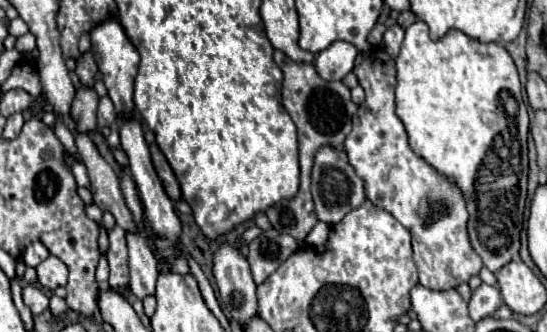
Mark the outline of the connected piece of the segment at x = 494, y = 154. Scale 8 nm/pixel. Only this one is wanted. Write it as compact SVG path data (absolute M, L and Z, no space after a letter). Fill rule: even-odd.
M415 21L405 29L405 39L397 63L395 113L403 121L409 145L429 165L443 175L457 179L469 209L469 239L483 265L489 271L499 271L515 255L519 255L519 233L523 227L523 209L527 197L527 127L529 117L521 99L521 83L517 67L503 45L481 43L457 29L445 37L431 41L425 21ZM507 89L517 99L517 115L509 117L499 99L499 91Z

